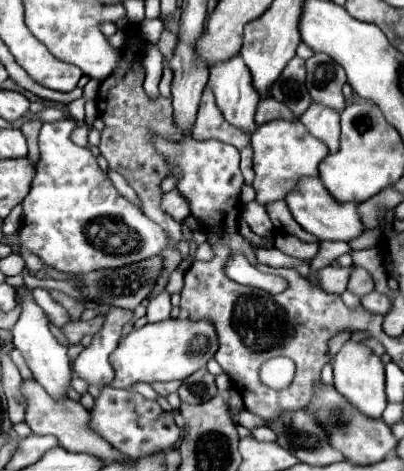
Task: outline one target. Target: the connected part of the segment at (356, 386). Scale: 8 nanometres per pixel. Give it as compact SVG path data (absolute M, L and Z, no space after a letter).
M347 340L341 350L337 352L333 360L333 372L335 372L335 388L365 416L379 418L387 406L385 396L385 364L381 356L371 352L363 342Z

